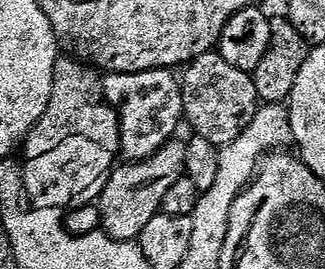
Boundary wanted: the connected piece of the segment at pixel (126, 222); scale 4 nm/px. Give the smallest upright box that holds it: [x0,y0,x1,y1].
[97,139,185,241]

